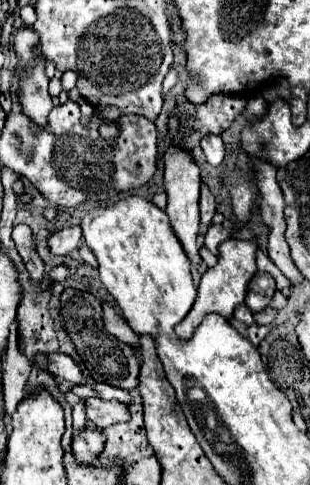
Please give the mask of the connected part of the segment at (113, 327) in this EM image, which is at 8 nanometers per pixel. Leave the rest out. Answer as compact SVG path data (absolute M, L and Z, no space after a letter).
M103 301L103 321L105 321L105 329L113 337L117 337L121 343L129 345L139 355L139 337L131 331L127 321L117 315L117 311L113 309L113 305L109 301Z

